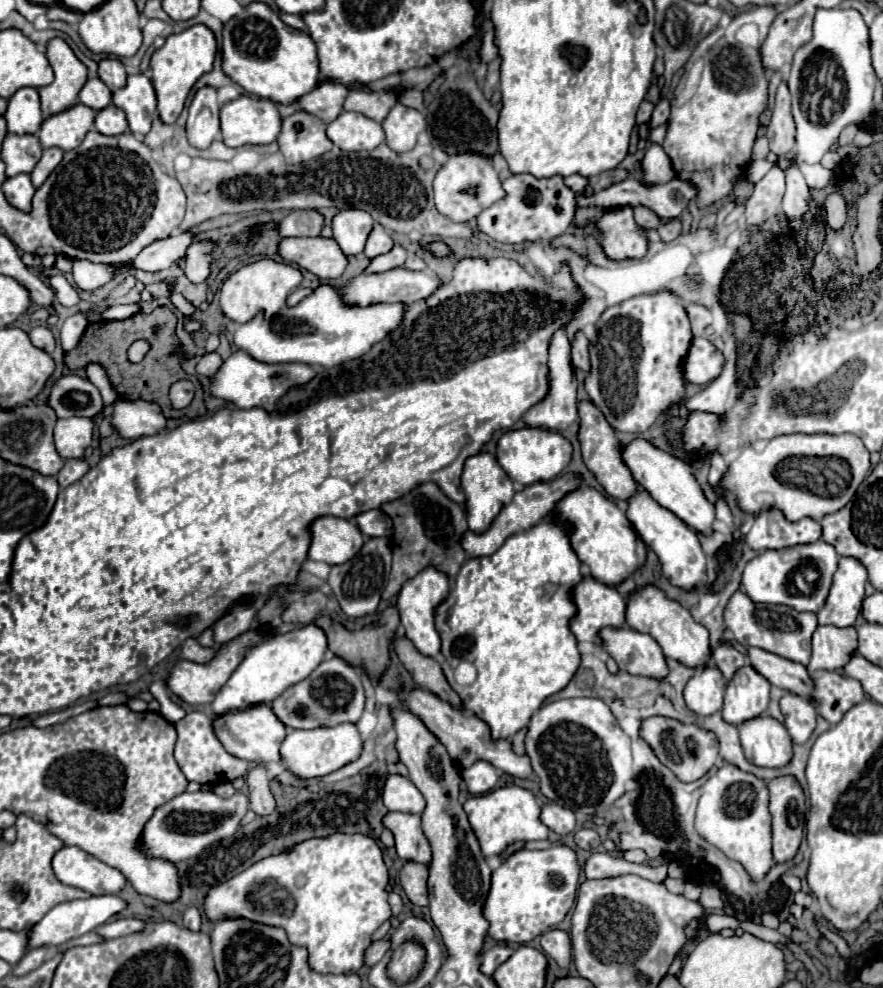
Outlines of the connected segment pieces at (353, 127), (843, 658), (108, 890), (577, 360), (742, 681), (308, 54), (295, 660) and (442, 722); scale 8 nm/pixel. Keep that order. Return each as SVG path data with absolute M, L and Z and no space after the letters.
M343 112L327 126L327 136L345 152L375 150L385 140L381 124L357 112Z
M819 626L813 634L813 656L809 670L841 670L857 652L855 628Z
M65 846L53 858L55 876L73 888L85 890L93 896L117 894L125 888L125 876L95 856L77 846Z
M577 334L575 342L573 342L573 350L571 350L571 356L573 356L573 364L575 368L583 370L583 372L589 372L591 370L591 362L589 362L589 350L587 350L587 338L585 334Z
M743 666L727 684L725 704L721 708L723 720L733 726L739 726L745 720L761 716L769 704L769 690L771 684L767 684L763 676Z
M253 2L223 28L223 72L247 94L293 104L319 84L315 42L307 32L281 22L267 4Z
M307 624L299 630L273 636L247 652L239 668L231 674L227 684L219 690L215 700L211 702L211 714L221 716L235 710L245 710L255 704L271 704L277 696L281 696L289 686L305 680L325 658L327 638L319 632L319 626Z
M417 688L405 696L405 706L407 706L407 710L415 712L415 716L419 716L423 720L423 724L427 724L427 728L439 738L439 742L447 748L449 756L455 760L455 764L461 770L469 768L477 760L485 760L515 778L533 778L535 776L531 760L525 754L523 756L515 754L511 740L493 740L489 726L483 720L479 720L471 710L455 710L447 702L439 700L435 694L421 690L421 688Z

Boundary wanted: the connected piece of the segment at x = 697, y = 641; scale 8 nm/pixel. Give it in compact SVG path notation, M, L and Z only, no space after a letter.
M645 586L637 588L629 598L627 598L627 626L653 636L659 646L663 648L665 656L671 660L681 662L683 666L689 668L707 668L713 664L713 652L709 648L709 632L705 626L693 620L691 612L685 610L681 604L669 600L659 588L655 586Z

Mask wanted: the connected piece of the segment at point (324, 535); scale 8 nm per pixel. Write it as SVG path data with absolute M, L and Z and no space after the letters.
M323 516L311 524L315 528L315 540L311 540L311 560L327 562L331 566L345 564L363 546L363 534L353 520L335 520L333 516Z

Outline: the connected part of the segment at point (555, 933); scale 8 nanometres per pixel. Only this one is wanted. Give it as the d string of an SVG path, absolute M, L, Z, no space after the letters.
M549 930L539 940L543 952L551 956L561 968L569 968L571 962L571 938L563 930Z

